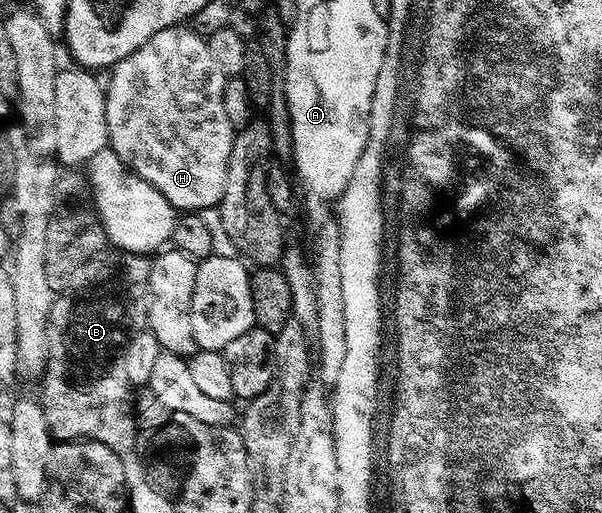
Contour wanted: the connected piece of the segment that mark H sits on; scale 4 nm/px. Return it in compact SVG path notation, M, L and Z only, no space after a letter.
M189 26L164 28L147 38L139 50L114 64L108 76L105 88L108 147L130 172L151 182L173 208L185 214L217 208L223 198L223 186L227 186L227 158L231 158L235 130L223 111L223 86L227 77L211 54L208 39Z

